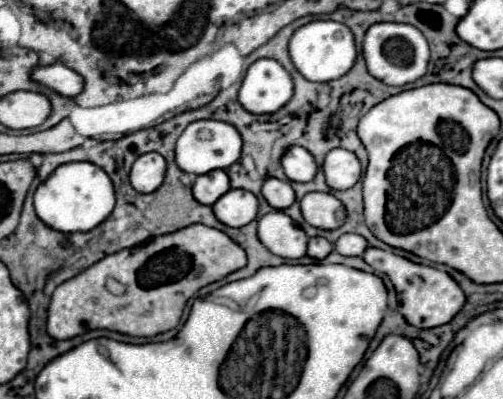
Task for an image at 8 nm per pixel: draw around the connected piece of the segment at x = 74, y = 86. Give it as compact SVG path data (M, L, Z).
M55 62L45 68L37 68L33 72L33 80L49 86L51 90L55 90L67 98L75 98L83 90L81 74L77 74L75 70L71 70L69 66L65 66L61 62Z

